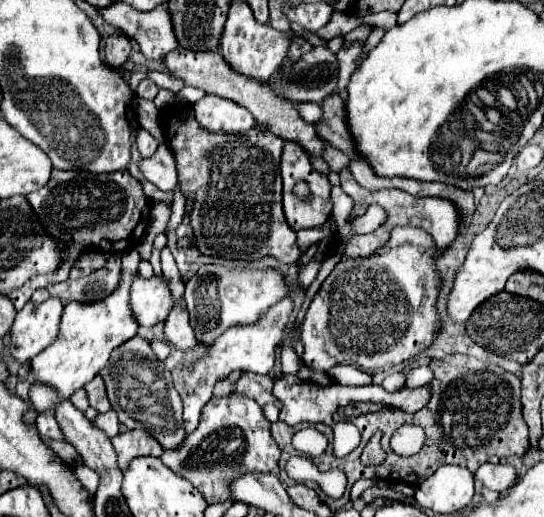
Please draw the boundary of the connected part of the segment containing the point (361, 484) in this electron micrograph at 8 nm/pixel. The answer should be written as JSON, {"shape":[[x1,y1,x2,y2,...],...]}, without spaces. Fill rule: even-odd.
{"shape":[[376,478,375,479,359,479,357,482,355,482,355,484,351,488,350,499,354,501,357,498,359,498,362,492,374,486,376,481,377,481]]}

